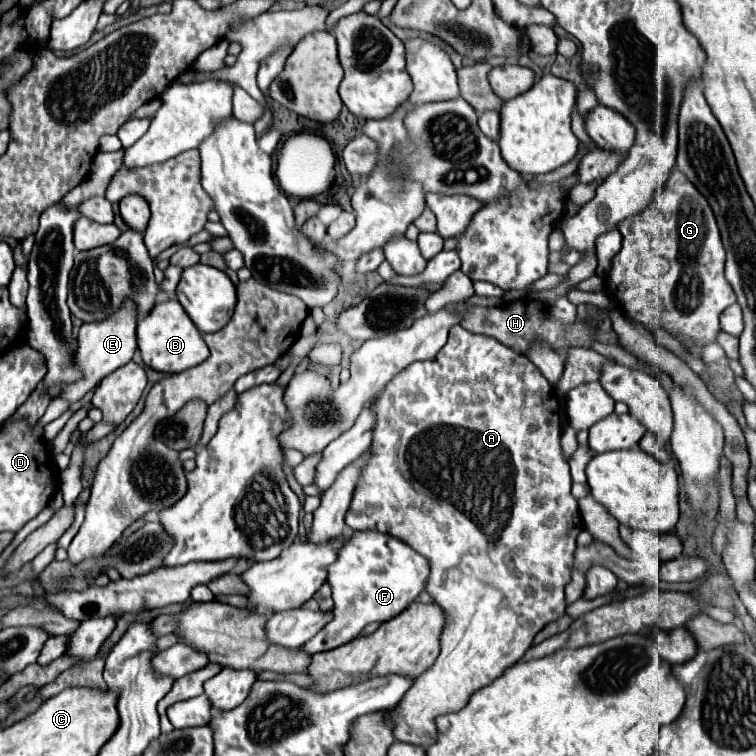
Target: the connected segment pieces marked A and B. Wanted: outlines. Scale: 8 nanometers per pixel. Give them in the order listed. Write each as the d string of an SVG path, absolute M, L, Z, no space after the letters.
M453 325L449 331L449 339L445 347L439 351L437 359L425 363L411 363L401 373L397 373L385 389L377 395L373 403L375 413L375 427L373 427L373 441L369 447L369 457L365 467L361 469L361 477L353 491L351 507L345 515L345 523L355 529L377 529L383 533L391 533L403 541L407 541L415 551L425 555L431 561L431 575L427 579L425 591L433 597L437 605L445 611L445 627L441 633L441 655L437 661L415 679L411 689L403 695L401 703L397 705L397 741L407 741L413 745L429 747L435 739L435 717L457 711L465 707L471 693L495 681L507 667L517 663L525 651L533 645L535 635L551 621L557 621L565 615L565 585L571 581L571 571L575 563L575 549L577 537L583 531L579 503L571 495L571 473L569 463L563 455L561 447L561 415L559 415L559 399L555 395L553 385L525 359L523 353L513 351L511 347L499 343L493 337L475 335L463 329L461 325Z
M177 299L157 303L153 311L137 323L137 345L143 357L143 363L163 373L181 373L209 357L209 347L203 341L203 335L189 319L185 309Z

